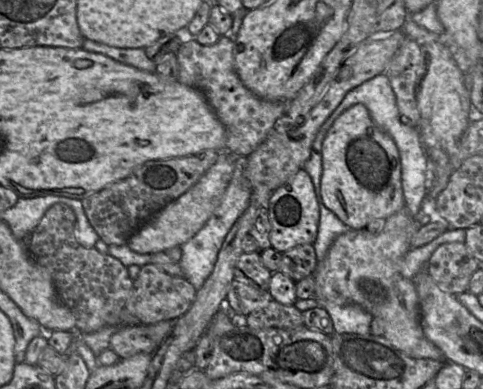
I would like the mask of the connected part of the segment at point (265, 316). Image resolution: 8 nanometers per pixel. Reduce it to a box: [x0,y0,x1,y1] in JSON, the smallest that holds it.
[246,299,303,329]

